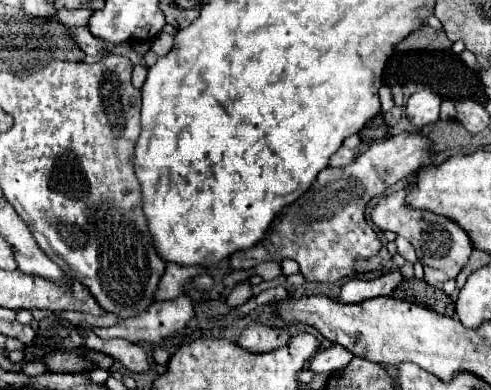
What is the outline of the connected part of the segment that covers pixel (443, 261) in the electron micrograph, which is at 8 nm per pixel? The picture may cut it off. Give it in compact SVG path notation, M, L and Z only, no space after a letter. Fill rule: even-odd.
M405 184L399 190L393 190L393 192L381 196L371 210L371 220L381 230L391 230L397 236L407 238L413 244L417 258L425 268L425 282L431 286L441 286L443 282L457 278L457 274L463 270L463 266L467 264L467 260L473 252L473 244L471 244L471 238L467 236L467 232L463 232L459 224L451 222L451 218L427 212L427 210L411 208L407 204L409 186L411 184Z

